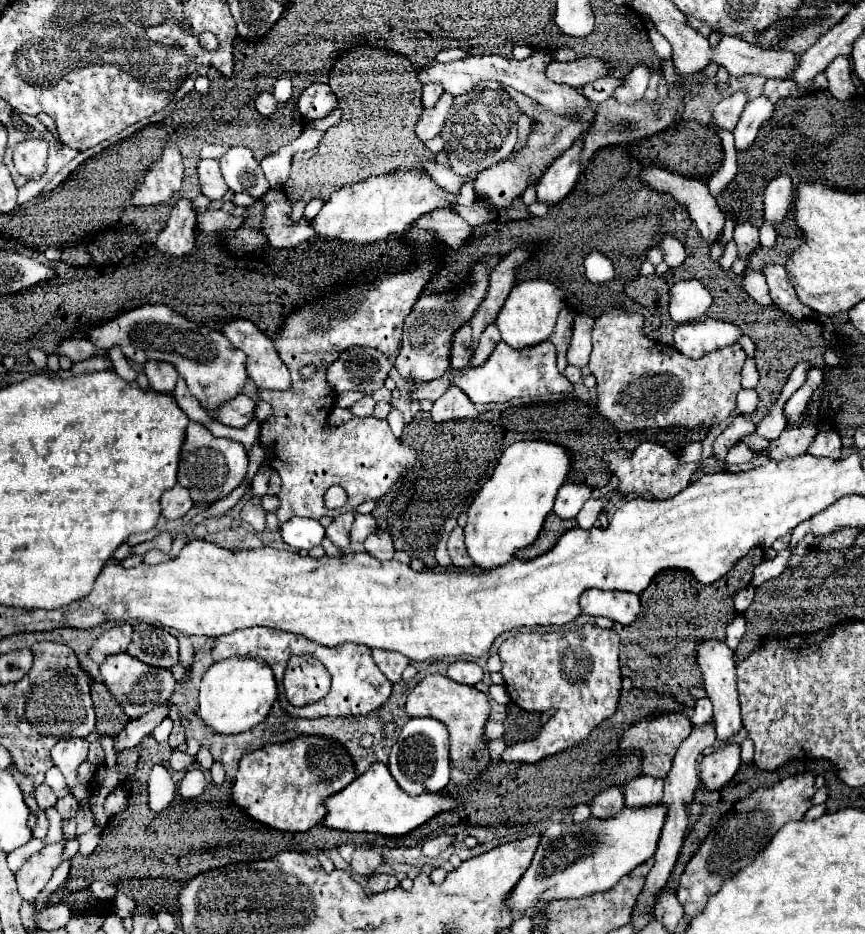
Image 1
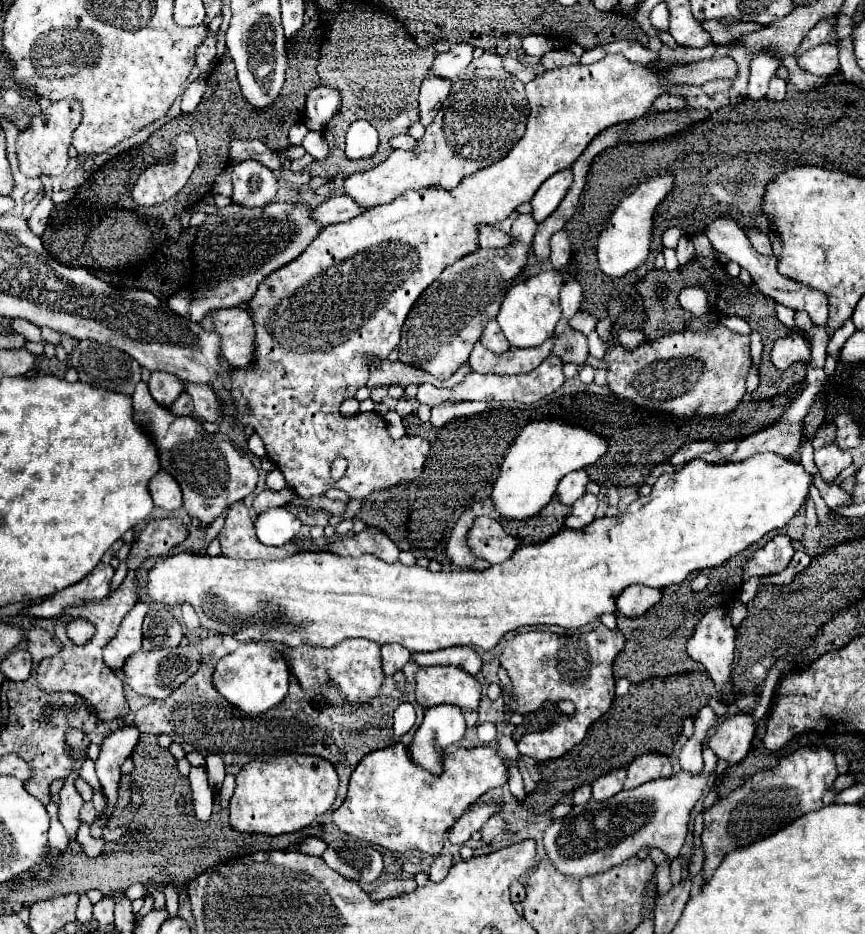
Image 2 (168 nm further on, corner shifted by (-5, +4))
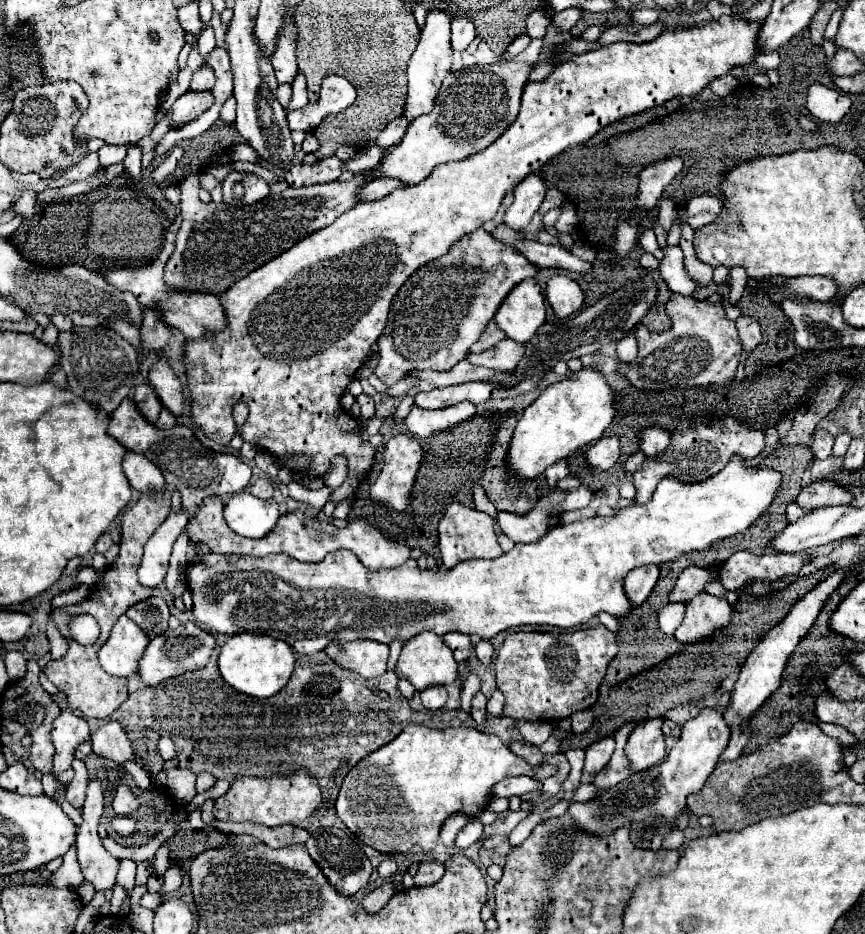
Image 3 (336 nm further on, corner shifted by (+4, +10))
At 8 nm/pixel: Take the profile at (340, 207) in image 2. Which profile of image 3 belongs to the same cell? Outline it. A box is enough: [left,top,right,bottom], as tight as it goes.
[360,178,408,202]

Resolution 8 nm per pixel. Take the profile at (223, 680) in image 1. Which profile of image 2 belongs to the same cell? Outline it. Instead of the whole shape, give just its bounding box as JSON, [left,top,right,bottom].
[213,640,289,714]

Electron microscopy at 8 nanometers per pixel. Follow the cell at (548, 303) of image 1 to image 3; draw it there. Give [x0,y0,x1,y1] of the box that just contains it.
[494,278,546,344]

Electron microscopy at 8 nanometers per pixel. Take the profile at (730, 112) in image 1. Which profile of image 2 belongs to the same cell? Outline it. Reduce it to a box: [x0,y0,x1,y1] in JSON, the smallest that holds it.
[747,54,781,100]

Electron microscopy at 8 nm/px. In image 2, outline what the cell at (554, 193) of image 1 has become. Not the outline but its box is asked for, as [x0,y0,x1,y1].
[531,168,573,222]

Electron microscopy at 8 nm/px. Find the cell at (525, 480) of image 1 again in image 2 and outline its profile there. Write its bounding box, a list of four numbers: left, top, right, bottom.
[491,420,605,522]

